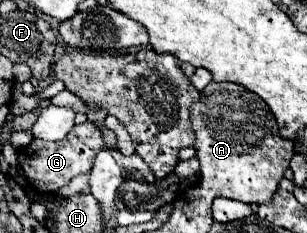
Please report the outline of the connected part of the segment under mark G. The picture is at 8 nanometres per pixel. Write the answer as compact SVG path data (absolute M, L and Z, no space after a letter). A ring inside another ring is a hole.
M86 122L86 124L74 126L70 130L70 134L66 138L58 140L58 142L48 142L48 140L34 138L26 148L18 150L18 168L22 168L26 180L30 182L30 186L38 194L48 196L48 194L58 192L62 186L66 186L74 176L90 172L90 168L94 164L96 150L100 150L100 146L104 146L102 132L94 124Z

